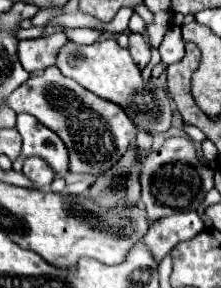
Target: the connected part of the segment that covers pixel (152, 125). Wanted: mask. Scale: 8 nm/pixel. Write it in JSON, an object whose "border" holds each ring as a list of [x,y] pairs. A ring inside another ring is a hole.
{"border":[[[113,38],[99,40],[99,42],[91,44],[91,46],[69,42],[67,46],[61,48],[61,52],[57,56],[57,68],[67,78],[79,82],[83,88],[87,88],[89,92],[97,94],[99,98],[121,106],[129,114],[129,118],[133,118],[133,124],[137,128],[143,128],[151,136],[163,134],[163,132],[167,132],[171,128],[173,108],[171,108],[169,94],[165,92],[165,88],[159,90],[155,86],[149,86],[143,80],[141,70],[133,62],[129,50],[121,48],[117,44],[117,40],[113,40]]]}

